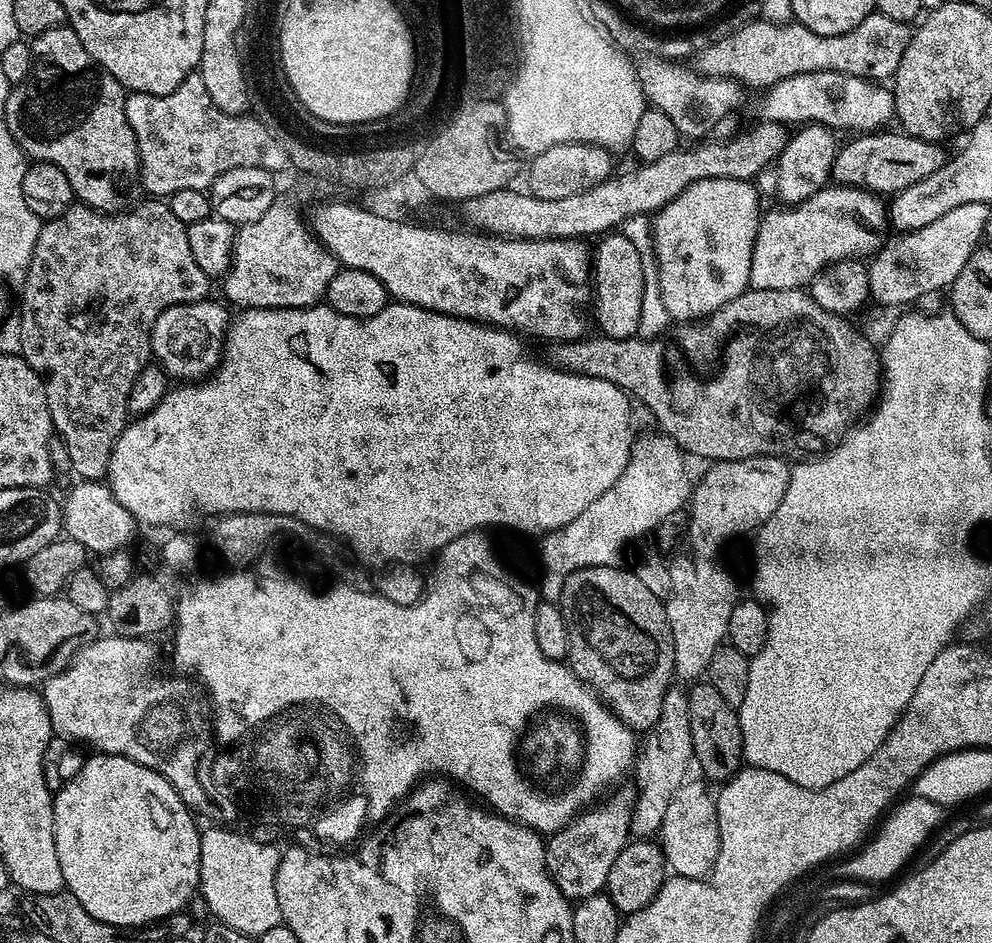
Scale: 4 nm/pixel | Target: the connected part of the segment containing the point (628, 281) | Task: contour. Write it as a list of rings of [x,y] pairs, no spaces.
[[[608,234],[594,248],[594,320],[600,323],[599,331],[615,340],[631,340],[638,333],[638,322],[642,322],[643,274],[641,255],[637,247],[621,234]]]

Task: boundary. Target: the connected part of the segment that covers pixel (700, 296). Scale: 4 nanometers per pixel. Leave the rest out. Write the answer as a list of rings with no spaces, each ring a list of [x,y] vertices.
[[[706,178],[686,186],[651,221],[662,300],[676,322],[699,322],[745,292],[750,284],[754,242],[760,229],[760,196],[751,180]]]

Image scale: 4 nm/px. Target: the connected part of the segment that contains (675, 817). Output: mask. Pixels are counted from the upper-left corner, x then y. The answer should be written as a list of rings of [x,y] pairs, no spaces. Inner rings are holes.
[[[689,779],[675,791],[658,833],[667,867],[675,875],[691,880],[707,879],[720,853],[719,809],[709,785],[700,780]]]

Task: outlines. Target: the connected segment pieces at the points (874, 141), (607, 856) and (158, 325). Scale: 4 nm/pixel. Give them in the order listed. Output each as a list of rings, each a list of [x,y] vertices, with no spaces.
[[[877,130],[849,139],[852,141],[837,151],[831,179],[846,188],[865,188],[877,194],[895,194],[914,186],[914,182],[922,182],[922,178],[930,178],[930,174],[942,170],[950,158],[949,153],[944,153],[943,143],[910,136],[903,130],[888,131]]]
[[[616,796],[605,804],[599,804],[580,812],[576,819],[559,832],[551,833],[546,840],[548,872],[552,875],[552,881],[559,886],[560,893],[572,902],[605,891],[610,866],[614,865],[619,852],[630,843],[633,805],[629,798]]]
[[[205,298],[189,304],[175,304],[158,318],[152,327],[152,356],[176,382],[199,382],[219,365],[224,355],[224,338],[228,335],[229,309],[223,303]]]

